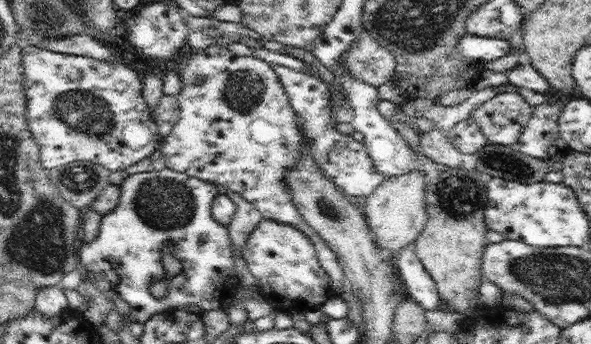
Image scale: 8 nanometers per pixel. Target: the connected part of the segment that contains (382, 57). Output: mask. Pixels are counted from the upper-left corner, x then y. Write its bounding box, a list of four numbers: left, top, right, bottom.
[340,27,396,88]

